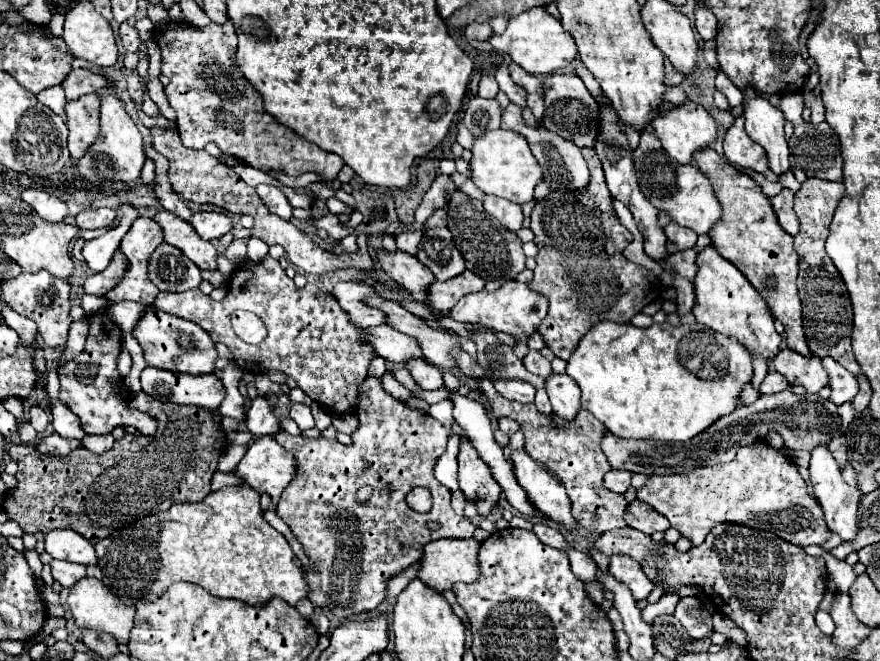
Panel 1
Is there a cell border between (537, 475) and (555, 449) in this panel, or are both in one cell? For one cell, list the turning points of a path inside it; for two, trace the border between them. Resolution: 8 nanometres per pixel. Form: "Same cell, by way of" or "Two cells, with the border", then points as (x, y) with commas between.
Two cells, with the border (524, 449), (536, 462), (543, 464), (556, 474), (560, 482), (566, 487), (566, 492), (571, 502), (571, 513), (576, 519), (577, 525)

